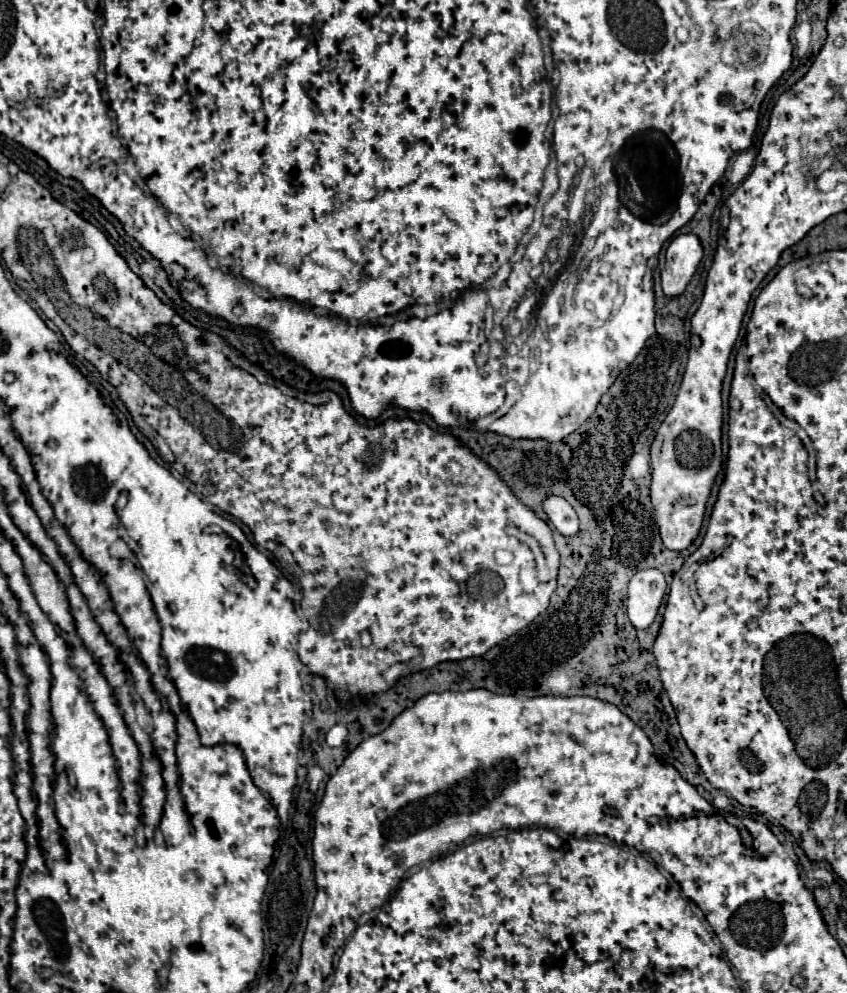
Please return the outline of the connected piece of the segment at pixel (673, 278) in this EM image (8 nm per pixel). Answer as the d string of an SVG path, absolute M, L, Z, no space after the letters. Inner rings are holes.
M680 234L670 242L662 268L662 290L666 296L680 296L686 290L702 254L704 250L696 234Z

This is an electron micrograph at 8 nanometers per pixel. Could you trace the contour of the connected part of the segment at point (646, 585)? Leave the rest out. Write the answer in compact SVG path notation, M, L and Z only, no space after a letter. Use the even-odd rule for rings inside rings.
M634 574L628 586L626 610L636 630L646 630L654 622L666 588L652 588L652 576Z

